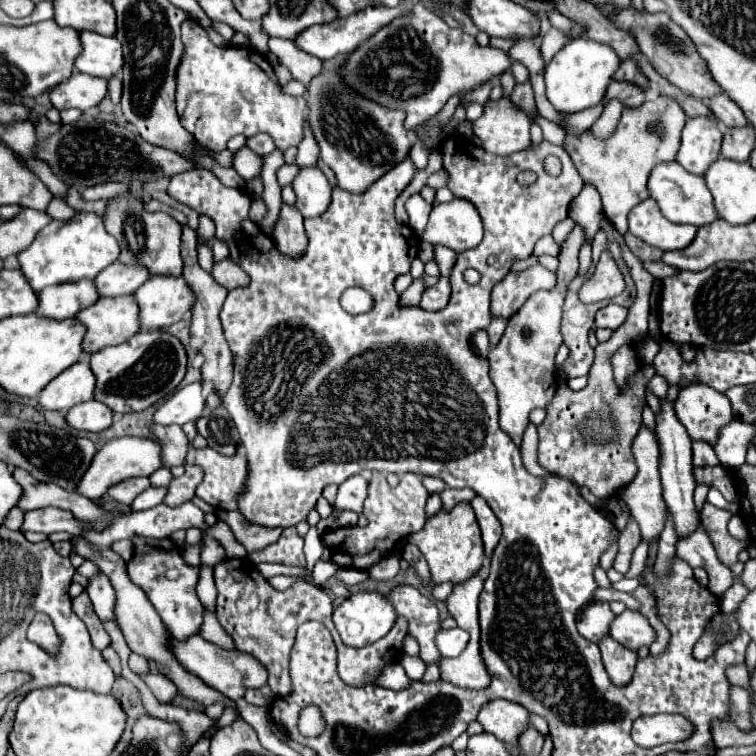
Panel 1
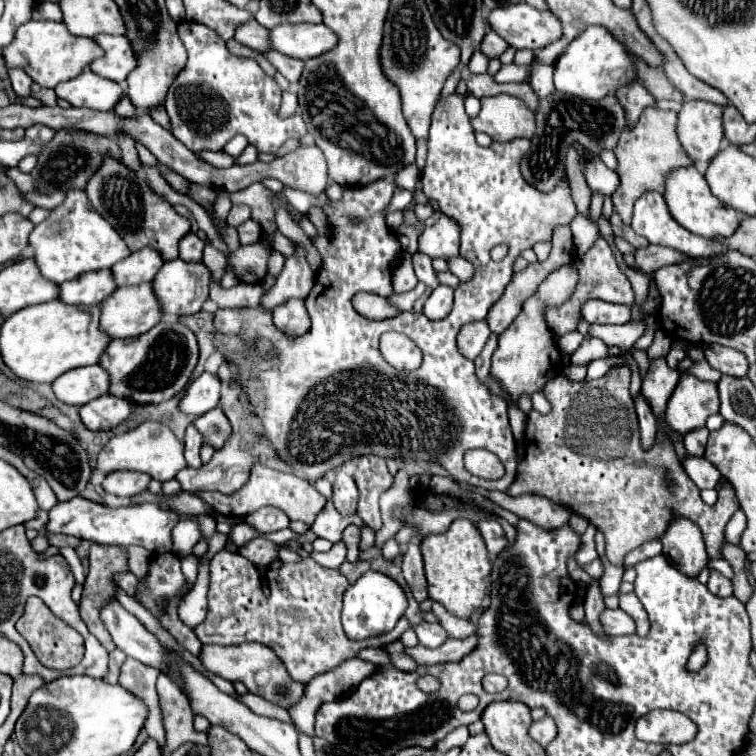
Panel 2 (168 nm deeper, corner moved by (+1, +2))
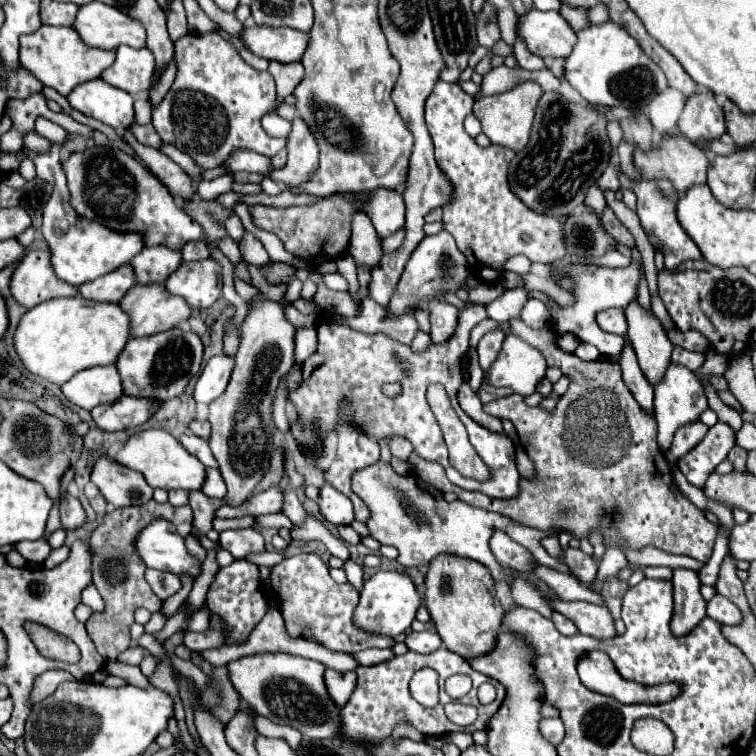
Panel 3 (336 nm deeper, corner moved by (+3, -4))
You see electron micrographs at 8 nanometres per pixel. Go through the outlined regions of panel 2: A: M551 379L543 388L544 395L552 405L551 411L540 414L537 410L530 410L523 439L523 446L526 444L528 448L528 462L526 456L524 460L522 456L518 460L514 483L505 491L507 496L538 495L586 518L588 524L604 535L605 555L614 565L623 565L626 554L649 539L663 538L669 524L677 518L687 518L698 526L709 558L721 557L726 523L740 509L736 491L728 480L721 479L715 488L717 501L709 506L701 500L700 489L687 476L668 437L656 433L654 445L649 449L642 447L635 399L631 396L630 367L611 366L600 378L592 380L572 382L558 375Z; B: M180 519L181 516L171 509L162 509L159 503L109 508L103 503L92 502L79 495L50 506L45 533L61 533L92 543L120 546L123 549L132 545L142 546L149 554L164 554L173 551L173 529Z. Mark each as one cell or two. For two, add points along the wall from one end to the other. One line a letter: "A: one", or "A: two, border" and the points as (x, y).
A: one
B: one

